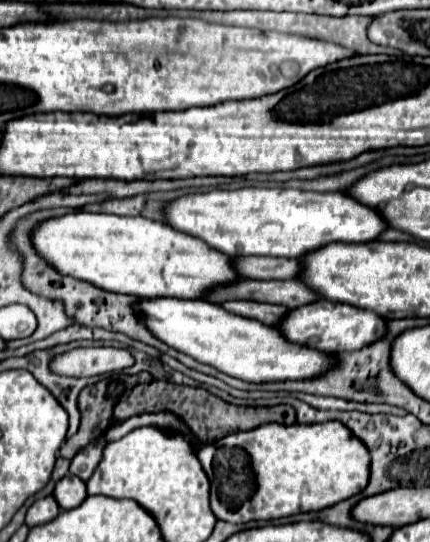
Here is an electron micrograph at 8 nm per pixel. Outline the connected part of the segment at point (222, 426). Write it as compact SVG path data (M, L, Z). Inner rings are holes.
M151 381L147 385L137 385L125 405L119 405L119 411L115 413L115 421L125 421L133 415L141 413L157 413L157 411L173 411L179 415L195 435L211 443L215 439L221 439L225 433L237 433L237 431L249 431L265 423L283 423L283 425L293 425L295 419L295 409L291 405L273 405L273 407L237 407L231 403L225 403L217 395L211 395L207 389L201 387L187 387L187 385L175 385L167 381Z

